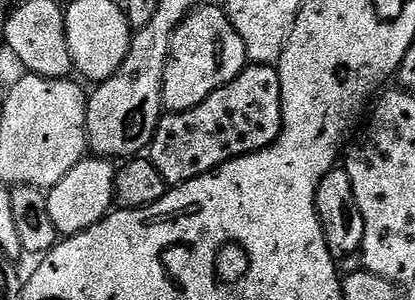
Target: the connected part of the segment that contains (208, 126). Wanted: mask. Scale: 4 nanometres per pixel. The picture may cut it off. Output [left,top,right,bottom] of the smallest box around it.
[148,63,282,185]

